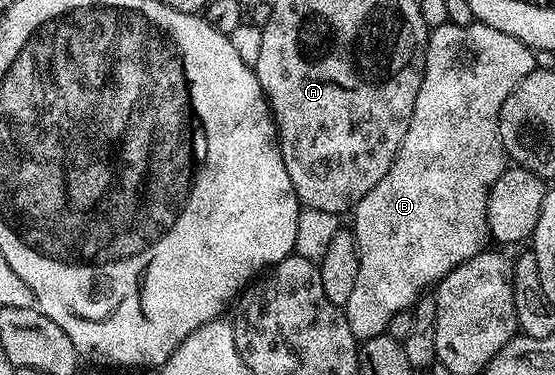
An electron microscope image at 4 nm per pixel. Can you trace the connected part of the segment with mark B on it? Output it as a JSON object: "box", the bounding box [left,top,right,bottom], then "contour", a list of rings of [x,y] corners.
{"box":[343,22,535,342],"contour":[[[450,22],[440,24],[438,28],[429,33],[429,46],[425,50],[425,73],[423,82],[419,86],[419,94],[415,98],[415,110],[411,114],[411,126],[407,126],[407,134],[399,146],[399,154],[395,162],[391,162],[391,170],[367,190],[356,208],[352,209],[353,225],[351,231],[357,240],[357,257],[359,258],[359,274],[355,274],[355,290],[351,290],[351,298],[343,305],[343,311],[347,322],[351,326],[351,334],[358,342],[370,340],[372,336],[382,335],[388,329],[391,318],[400,312],[408,312],[413,305],[426,295],[434,286],[441,283],[443,277],[455,266],[467,262],[475,254],[479,254],[486,247],[485,240],[490,239],[489,223],[487,222],[487,198],[494,182],[503,174],[507,167],[505,147],[501,141],[501,135],[497,132],[497,119],[503,102],[509,97],[510,90],[519,86],[527,74],[531,74],[535,67],[534,49],[529,48],[523,42],[511,38],[511,34],[503,34],[503,30],[495,30],[491,26],[474,22],[469,25],[455,25]]]}

